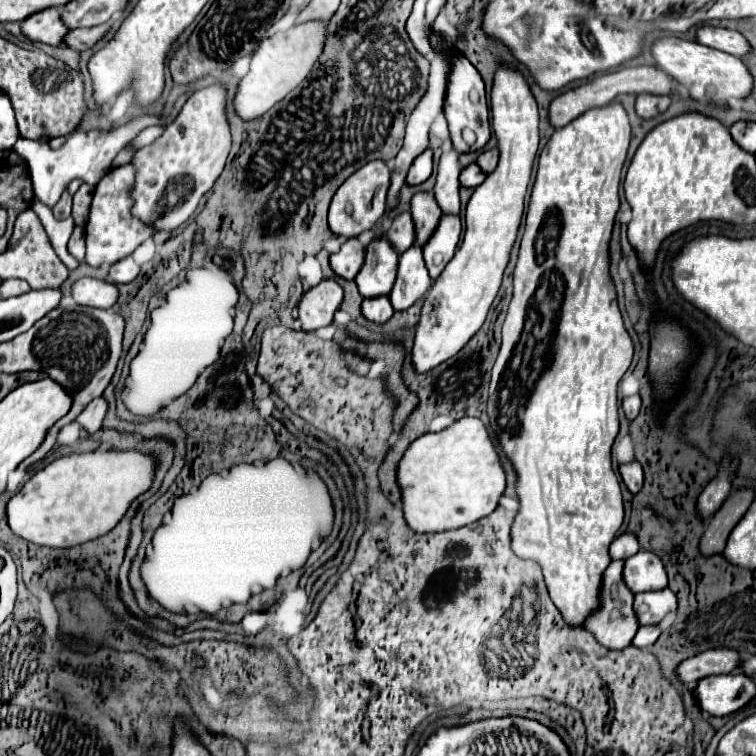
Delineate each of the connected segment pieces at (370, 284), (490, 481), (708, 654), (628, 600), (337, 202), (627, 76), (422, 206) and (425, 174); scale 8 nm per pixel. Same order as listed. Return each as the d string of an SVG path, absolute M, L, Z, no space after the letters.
M386 235L376 237L368 243L366 261L354 279L364 299L388 295L392 291L392 285L396 281L398 259L400 255L392 247L392 243L388 243Z
M464 417L438 433L418 437L398 467L402 511L416 533L460 529L490 515L506 489L506 473L486 425Z
M708 649L696 657L690 657L688 661L682 661L682 665L678 665L678 677L682 683L694 685L710 675L732 673L740 669L740 663L740 653L734 649Z
M622 559L610 563L610 567L604 573L604 601L602 601L602 607L592 617L588 617L588 621L586 621L586 629L608 649L626 649L628 645L632 645L632 639L634 639L634 635L640 627L640 623L634 615L634 609L632 609L634 593L624 583L622 571L624 571L624 561Z
M370 161L364 165L364 169L358 169L340 185L336 191L336 197L330 203L330 213L328 213L328 223L332 233L344 235L344 237L358 237L362 231L372 229L376 221L384 215L386 211L386 191L390 187L390 167L386 161Z
M626 67L626 69L618 69L618 71L606 73L606 75L600 75L600 77L592 79L592 81L584 83L582 87L576 87L576 89L572 89L568 93L558 95L552 101L552 105L550 105L550 123L554 127L564 127L570 121L574 121L576 117L580 117L582 113L586 113L588 109L592 109L592 107L604 107L604 105L612 103L622 93L668 95L672 91L672 87L674 87L672 79L668 79L662 69L656 69L656 67Z
M420 191L412 197L412 219L416 225L416 241L424 243L432 231L436 229L440 217L442 217L442 209L436 203L436 197L432 191Z
M428 149L412 163L406 175L406 185L420 185L430 177L430 173L432 173L432 151Z

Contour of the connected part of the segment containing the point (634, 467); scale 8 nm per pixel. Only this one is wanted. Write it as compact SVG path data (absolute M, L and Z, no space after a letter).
M638 461L620 463L620 465L618 465L618 471L620 471L622 481L624 481L624 483L626 483L626 487L630 489L630 493L632 493L632 495L636 495L636 493L640 491L640 487L642 487L642 481L644 481L640 463L638 463Z

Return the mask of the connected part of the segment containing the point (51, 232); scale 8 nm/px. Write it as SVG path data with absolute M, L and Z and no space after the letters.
M34 197L34 201L32 201L30 207L32 207L32 209L36 211L36 215L40 217L42 225L44 225L44 229L46 229L50 241L52 241L52 247L54 247L56 255L68 265L70 271L76 269L76 267L80 265L80 261L74 259L74 257L68 253L68 239L70 239L72 229L75 227L74 219L71 216L62 221L54 219L52 209L50 209L50 207L44 207L40 201L36 201L36 197Z

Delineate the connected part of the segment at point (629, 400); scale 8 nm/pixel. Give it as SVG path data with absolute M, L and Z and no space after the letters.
M640 395L624 397L624 401L622 401L622 409L624 409L626 417L632 421L632 419L638 415L638 411L640 411Z

